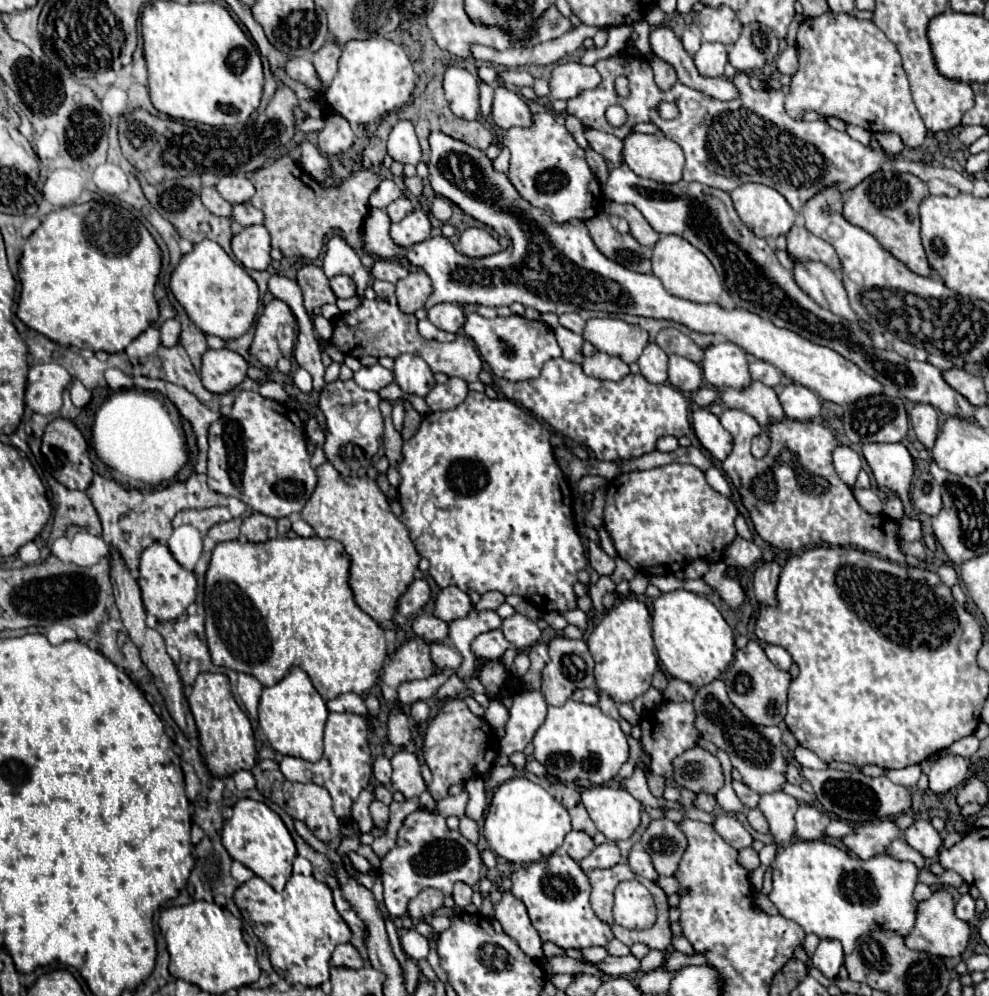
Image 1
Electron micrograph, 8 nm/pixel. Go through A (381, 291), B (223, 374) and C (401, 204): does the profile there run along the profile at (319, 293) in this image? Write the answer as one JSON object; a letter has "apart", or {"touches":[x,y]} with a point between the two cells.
{"A":"apart","B":"apart","C":"apart"}

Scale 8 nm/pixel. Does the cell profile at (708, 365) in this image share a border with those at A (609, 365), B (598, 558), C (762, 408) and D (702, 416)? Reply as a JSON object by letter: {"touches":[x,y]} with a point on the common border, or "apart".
{"A":"apart","B":"apart","C":{"touches":[736,387]},"D":"apart"}

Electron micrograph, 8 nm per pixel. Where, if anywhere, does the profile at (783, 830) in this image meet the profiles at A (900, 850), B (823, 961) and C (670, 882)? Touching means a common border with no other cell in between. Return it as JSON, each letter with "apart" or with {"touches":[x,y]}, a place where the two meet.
{"A":"apart","B":"apart","C":"apart"}

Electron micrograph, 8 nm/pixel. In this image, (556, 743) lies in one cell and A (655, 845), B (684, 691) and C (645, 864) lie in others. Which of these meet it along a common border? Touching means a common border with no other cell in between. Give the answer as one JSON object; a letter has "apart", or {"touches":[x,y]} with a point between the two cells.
{"A":"apart","B":"apart","C":"apart"}

